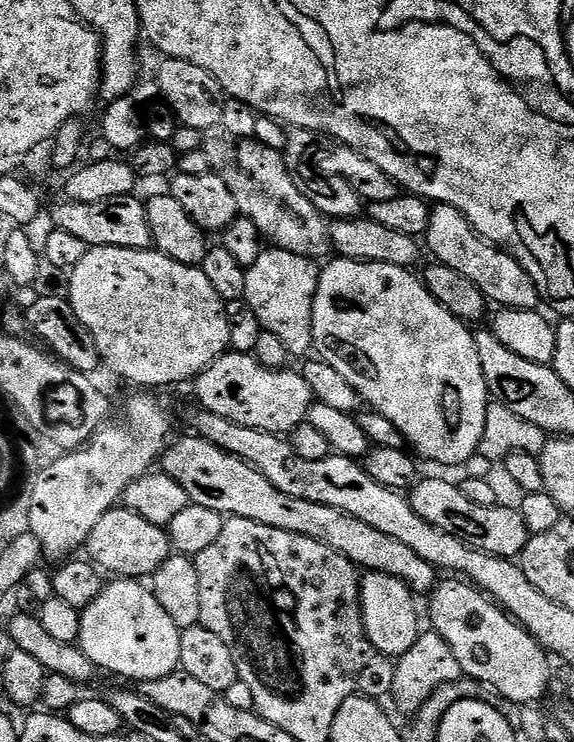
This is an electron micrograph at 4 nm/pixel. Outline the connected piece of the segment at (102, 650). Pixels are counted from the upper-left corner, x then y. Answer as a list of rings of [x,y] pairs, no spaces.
[[[116,578],[105,583],[104,589],[94,598],[94,602],[80,614],[80,638],[79,648],[90,658],[90,662],[97,669],[113,672],[116,676],[125,676],[128,680],[139,682],[142,680],[157,680],[163,676],[169,676],[177,671],[180,666],[180,633],[182,631],[174,618],[158,606],[158,598],[152,592],[151,587],[144,588],[139,579]]]

